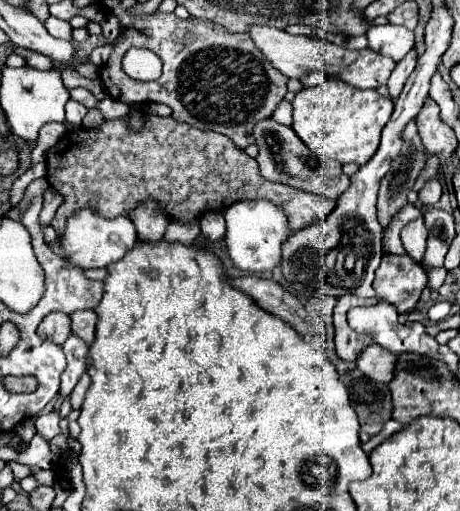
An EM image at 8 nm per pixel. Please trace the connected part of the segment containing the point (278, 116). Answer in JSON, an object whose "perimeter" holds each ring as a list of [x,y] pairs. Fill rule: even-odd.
{"perimeter":[[[282,99],[280,101],[280,105],[276,107],[276,111],[274,111],[274,115],[272,115],[278,123],[284,123],[284,125],[290,125],[292,123],[292,105],[290,105],[290,101],[286,101],[286,99]]]}

